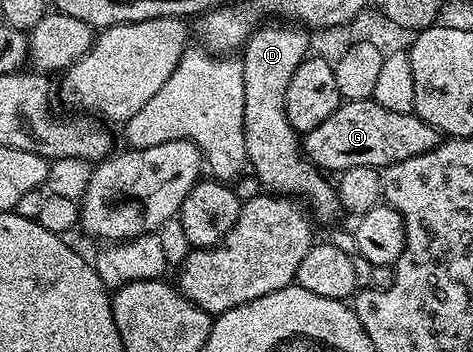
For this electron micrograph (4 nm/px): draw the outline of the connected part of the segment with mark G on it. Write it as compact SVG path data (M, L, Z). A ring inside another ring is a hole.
M373 98L361 101L340 102L333 112L317 129L302 136L301 146L304 156L323 173L338 173L353 169L357 165L380 169L429 153L441 142L441 133L433 125L412 113L393 113ZM332 171L332 172L331 172Z

